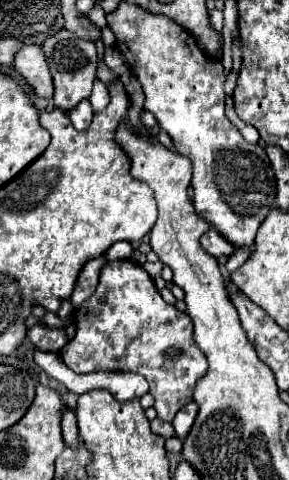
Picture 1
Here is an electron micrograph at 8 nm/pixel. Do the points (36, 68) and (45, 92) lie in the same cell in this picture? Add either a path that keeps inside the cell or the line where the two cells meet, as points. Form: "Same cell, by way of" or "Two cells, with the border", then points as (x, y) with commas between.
Same cell, by way of (46, 80)

